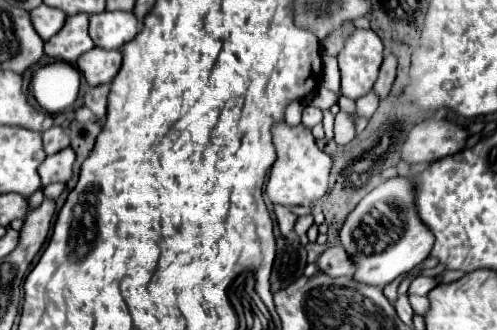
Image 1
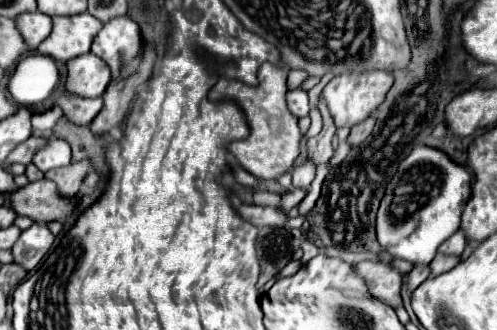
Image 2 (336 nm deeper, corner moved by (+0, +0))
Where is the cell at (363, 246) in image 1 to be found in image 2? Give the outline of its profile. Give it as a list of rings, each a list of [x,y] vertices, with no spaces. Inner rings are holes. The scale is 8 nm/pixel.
[[[416,146],[406,156],[382,198],[376,232],[380,246],[392,256],[410,260],[412,264],[430,264],[438,246],[446,242],[458,228],[462,208],[470,198],[470,174],[442,150]]]

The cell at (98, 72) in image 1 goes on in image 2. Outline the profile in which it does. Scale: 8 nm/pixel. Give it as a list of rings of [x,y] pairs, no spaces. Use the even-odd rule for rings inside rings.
[[[90,52],[66,62],[66,68],[68,68],[66,90],[78,96],[86,96],[86,98],[102,96],[112,80],[110,68]]]

